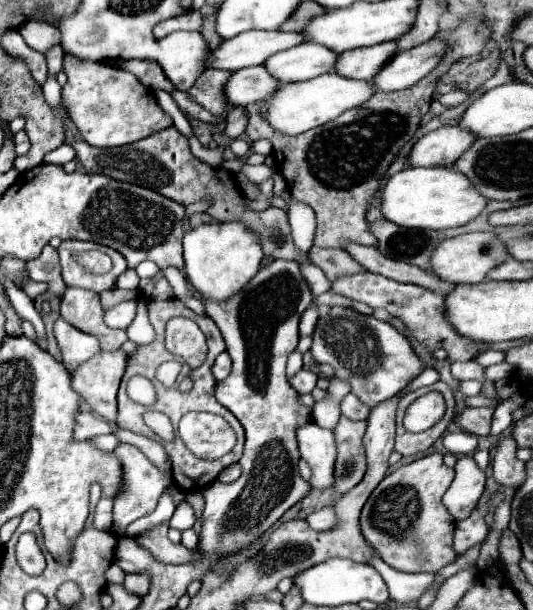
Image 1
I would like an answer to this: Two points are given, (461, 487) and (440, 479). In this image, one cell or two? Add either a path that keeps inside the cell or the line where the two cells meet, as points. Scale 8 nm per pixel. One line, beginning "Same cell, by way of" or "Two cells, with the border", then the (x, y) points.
Two cells, with the border (453, 467), (455, 470), (454, 481), (446, 490), (442, 500), (448, 512), (457, 521)

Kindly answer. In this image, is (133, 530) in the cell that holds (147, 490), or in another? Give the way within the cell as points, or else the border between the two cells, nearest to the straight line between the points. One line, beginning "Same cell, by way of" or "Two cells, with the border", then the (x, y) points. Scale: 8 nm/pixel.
Two cells, with the border (126, 535), (126, 530), (132, 522), (148, 516), (148, 514), (152, 514), (156, 510), (159, 499), (168, 488)

